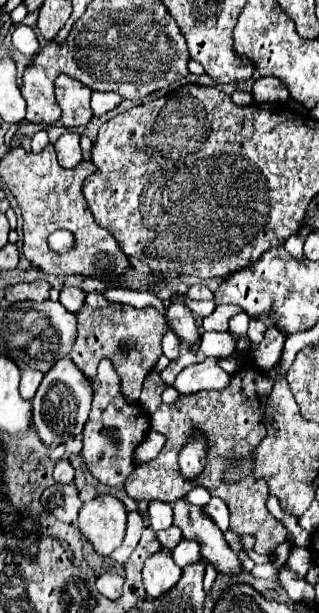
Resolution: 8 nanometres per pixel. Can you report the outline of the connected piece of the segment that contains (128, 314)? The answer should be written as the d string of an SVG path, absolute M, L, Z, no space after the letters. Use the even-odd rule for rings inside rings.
M110 304L106 308L90 308L90 306L82 306L82 310L78 310L78 338L74 342L74 348L70 350L70 358L74 360L74 364L82 370L82 374L94 382L96 378L96 368L98 362L102 358L108 358L114 364L114 370L120 376L122 382L122 394L126 398L126 402L138 402L138 394L142 390L142 382L146 378L146 374L154 368L156 360L162 356L162 336L168 332L168 320L164 314L160 314L154 306L146 306L146 308L134 308L134 306L126 306L126 304Z

